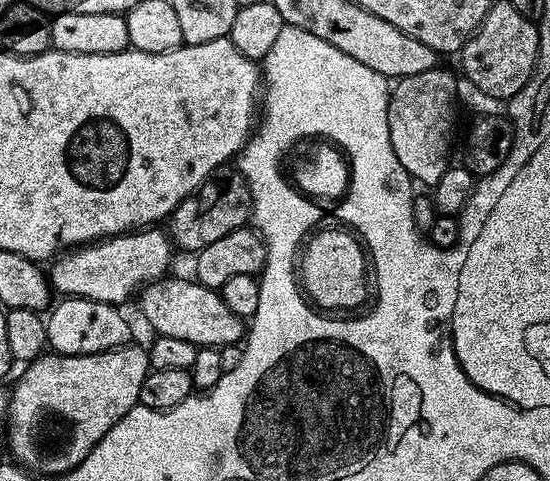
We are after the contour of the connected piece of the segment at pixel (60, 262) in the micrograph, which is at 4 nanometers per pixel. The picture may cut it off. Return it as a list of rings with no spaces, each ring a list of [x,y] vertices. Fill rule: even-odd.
[[[137,229],[132,233],[115,235],[96,243],[82,245],[52,260],[47,278],[54,292],[61,297],[94,299],[114,305],[125,305],[148,283],[170,274],[169,262],[173,259],[174,244],[161,229]]]

